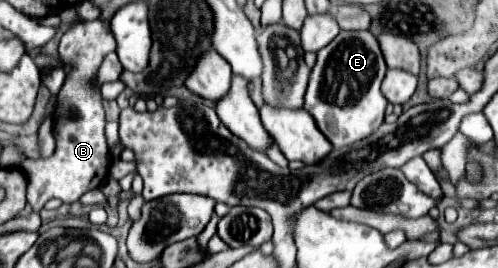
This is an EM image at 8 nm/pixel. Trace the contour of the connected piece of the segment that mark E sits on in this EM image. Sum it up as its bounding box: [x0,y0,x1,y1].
[304,30,388,148]

